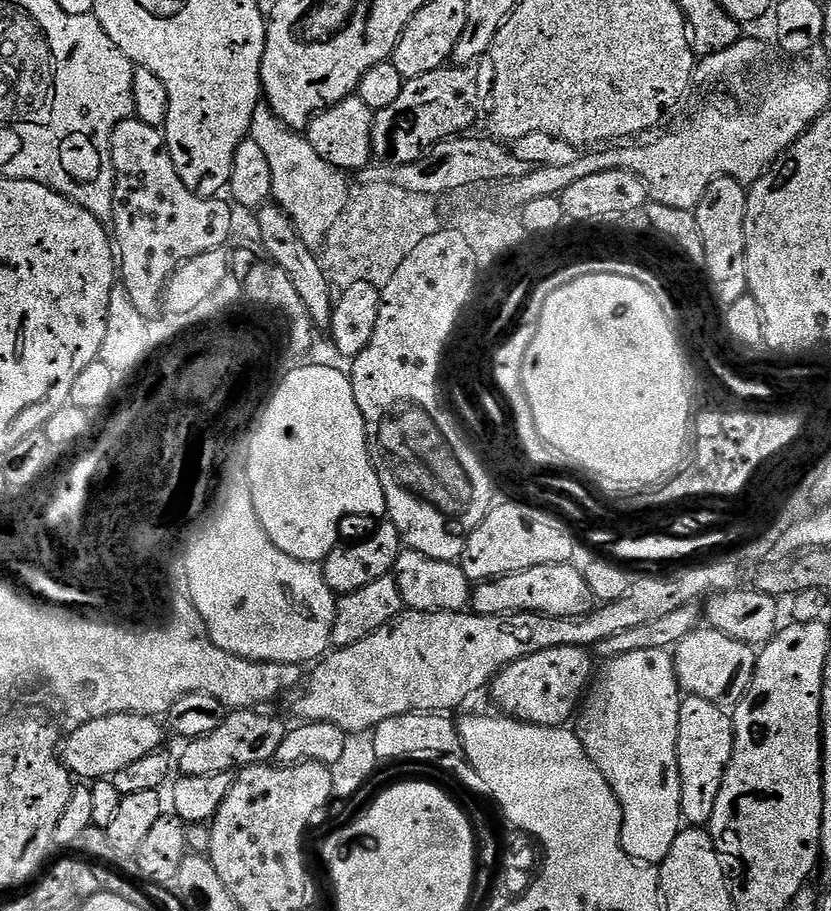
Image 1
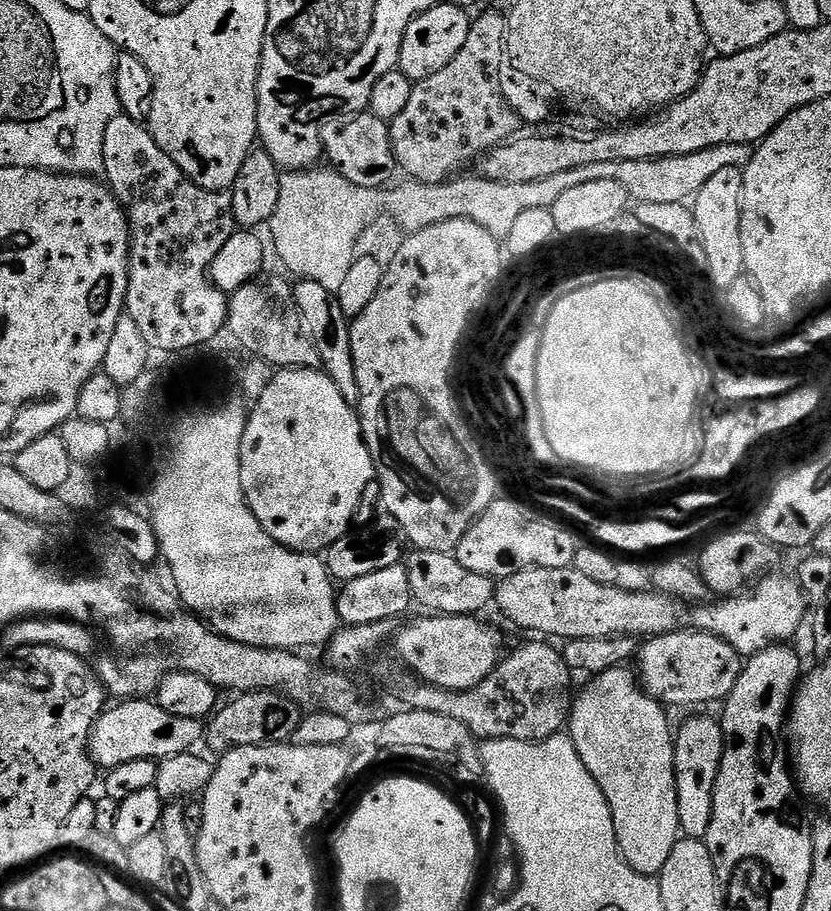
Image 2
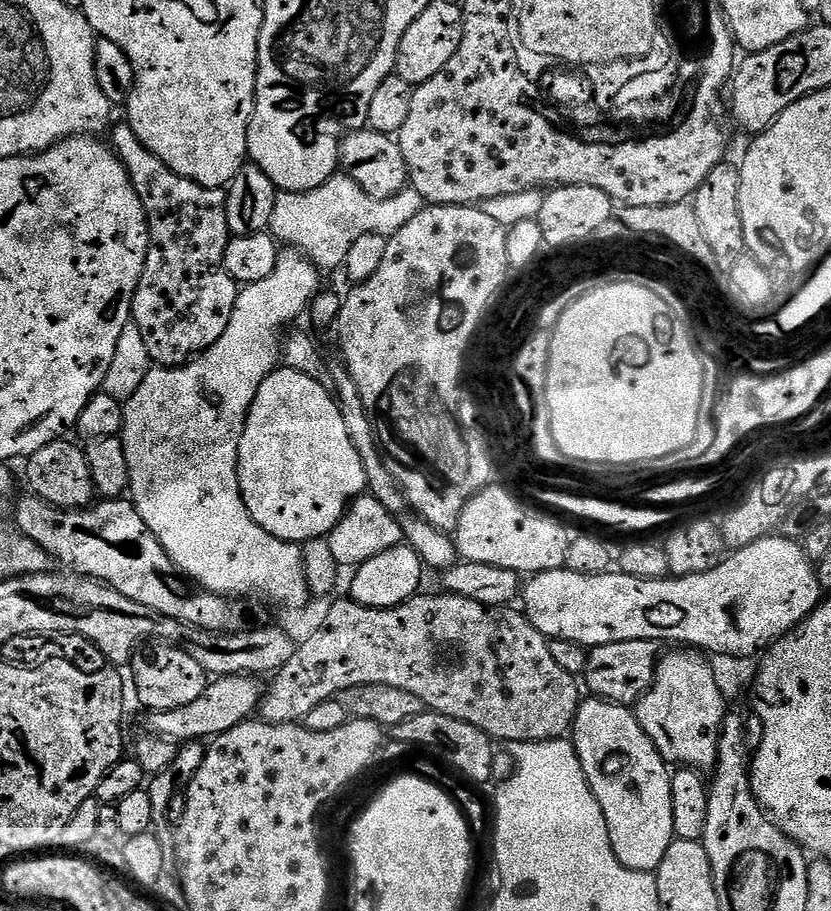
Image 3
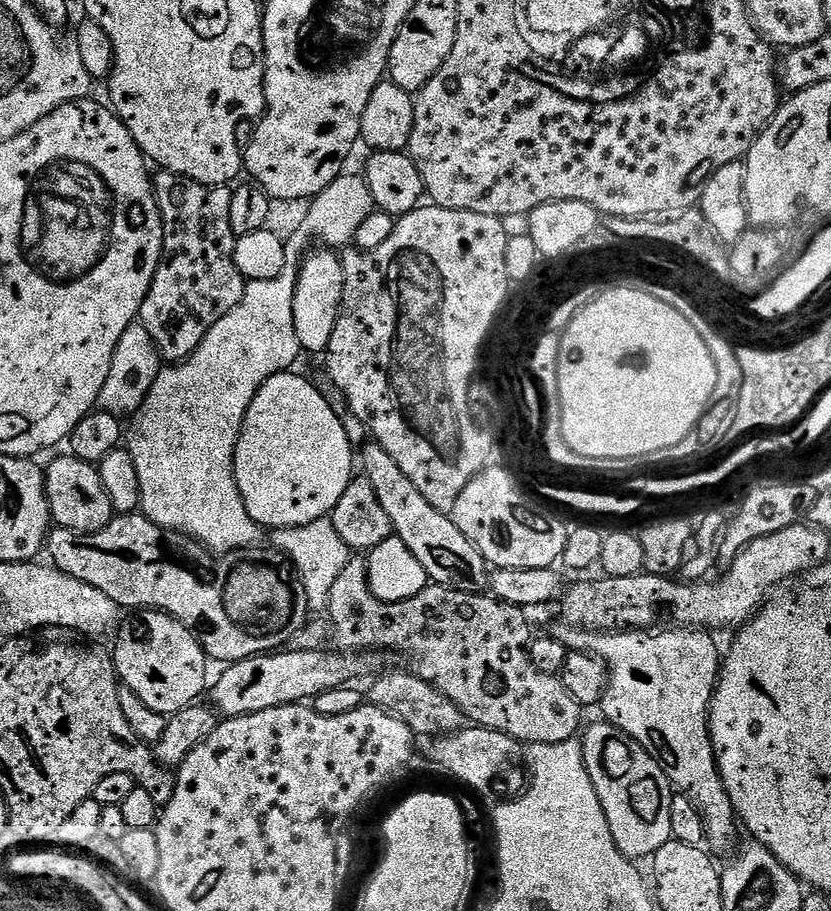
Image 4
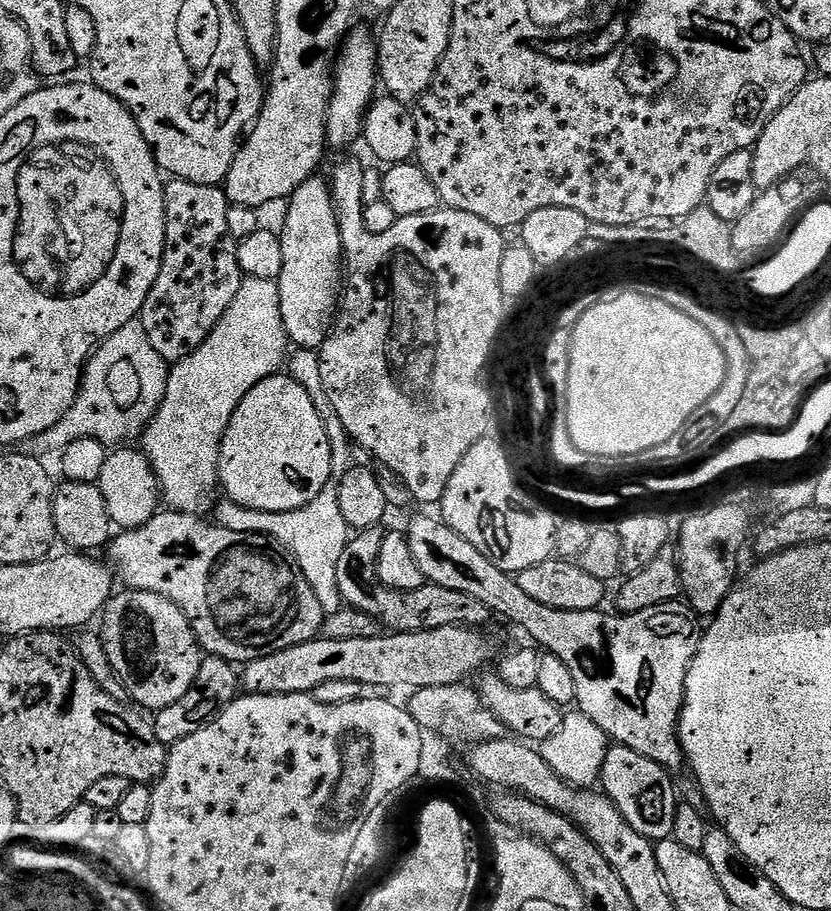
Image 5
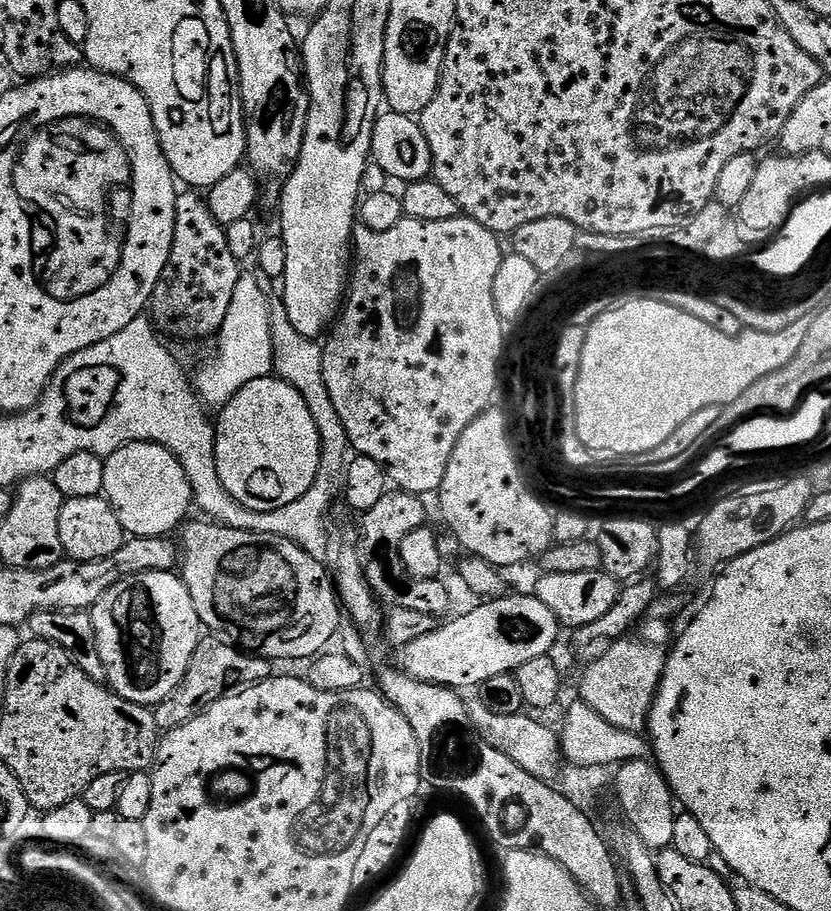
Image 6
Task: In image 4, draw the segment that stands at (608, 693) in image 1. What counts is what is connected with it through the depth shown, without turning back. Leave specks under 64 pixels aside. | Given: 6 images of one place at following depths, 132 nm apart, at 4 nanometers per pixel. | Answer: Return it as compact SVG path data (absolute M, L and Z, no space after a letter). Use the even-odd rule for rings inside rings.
M599 722L583 729L584 765L590 774L590 782L594 782L594 790L598 790L598 802L602 802L602 810L606 814L606 822L610 822L610 834L614 834L614 842L623 856L633 862L647 861L666 842L672 839L670 830L670 802L674 795L672 783L666 778L664 771L658 767L656 760L634 742L622 730L612 724Z

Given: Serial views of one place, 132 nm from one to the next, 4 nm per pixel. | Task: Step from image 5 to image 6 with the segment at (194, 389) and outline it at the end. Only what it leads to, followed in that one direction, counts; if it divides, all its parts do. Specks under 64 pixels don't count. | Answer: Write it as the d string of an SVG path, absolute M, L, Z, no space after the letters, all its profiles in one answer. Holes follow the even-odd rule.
M242 274L238 278L238 286L234 286L234 298L230 298L230 310L226 310L226 322L222 322L218 335L215 337L216 357L208 360L200 369L194 372L194 387L196 395L209 409L219 410L246 386L246 382L254 382L263 376L273 375L272 343L270 342L270 306L268 305L269 293L264 292L265 285L255 275Z

